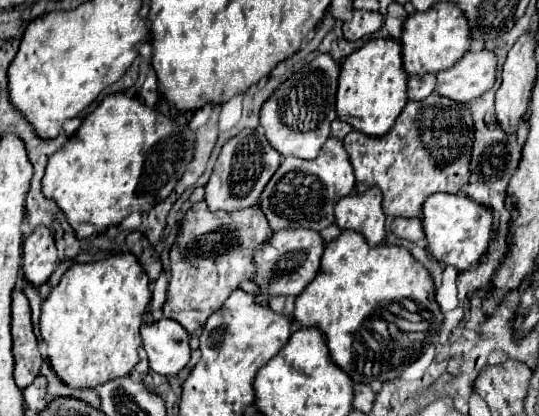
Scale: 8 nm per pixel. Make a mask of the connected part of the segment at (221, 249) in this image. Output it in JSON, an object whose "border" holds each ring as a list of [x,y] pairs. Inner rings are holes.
{"border":[[[204,201],[194,203],[192,209],[186,213],[178,237],[170,249],[172,279],[168,283],[164,317],[178,321],[192,335],[216,309],[224,305],[224,301],[238,287],[240,281],[252,279],[252,253],[258,243],[264,243],[270,237],[272,229],[260,207],[234,213],[212,213],[208,211]]]}

